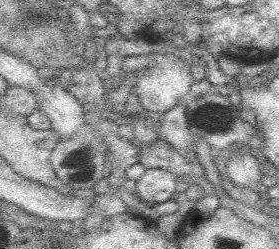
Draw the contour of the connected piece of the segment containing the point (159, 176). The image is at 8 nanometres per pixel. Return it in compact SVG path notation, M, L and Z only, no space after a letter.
M162 168L146 169L137 180L137 191L134 197L144 204L158 204L173 199L176 194L178 179L172 172Z

